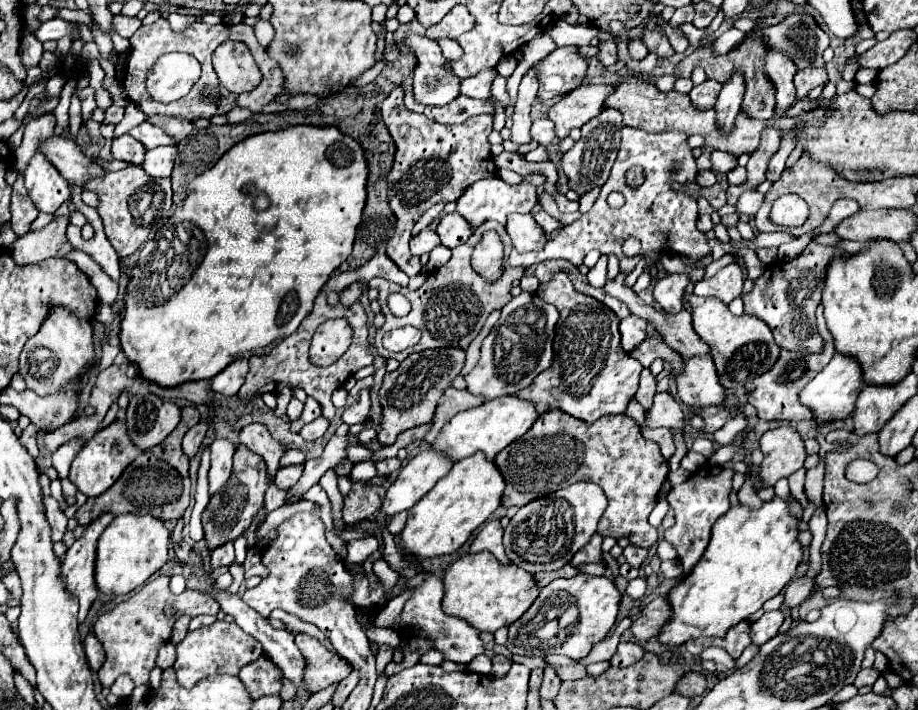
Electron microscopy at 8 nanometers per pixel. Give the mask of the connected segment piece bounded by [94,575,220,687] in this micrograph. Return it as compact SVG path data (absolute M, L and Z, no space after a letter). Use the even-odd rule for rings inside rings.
M160 575L154 581L148 581L140 591L136 591L130 599L118 603L114 609L102 613L94 625L94 635L98 641L102 641L104 651L106 651L106 661L98 671L98 679L104 687L110 687L118 675L126 673L132 677L136 685L148 685L150 681L150 671L154 669L154 661L158 655L158 649L168 643L172 635L174 623L182 617L194 617L194 615L218 615L220 607L218 603L202 591L186 589L180 595L174 595L170 591L170 577ZM170 607L174 609L174 615L166 615L164 609Z

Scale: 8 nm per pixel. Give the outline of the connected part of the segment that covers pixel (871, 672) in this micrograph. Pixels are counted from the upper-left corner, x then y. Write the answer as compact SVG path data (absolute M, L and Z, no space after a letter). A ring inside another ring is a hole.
M860 669L856 679L854 679L854 687L864 687L864 685L874 685L874 681L880 677L880 673L876 669Z

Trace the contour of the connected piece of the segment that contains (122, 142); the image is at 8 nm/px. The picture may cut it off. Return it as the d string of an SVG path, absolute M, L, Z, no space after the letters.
M128 133L112 139L112 157L114 159L122 159L122 161L128 161L128 163L142 163L144 153L146 153L144 145Z

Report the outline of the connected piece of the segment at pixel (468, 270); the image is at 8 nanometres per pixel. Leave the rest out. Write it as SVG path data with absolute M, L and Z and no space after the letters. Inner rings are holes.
M489 220L488 223L484 223L466 243L458 245L452 249L452 257L448 261L446 267L438 269L434 275L430 275L430 281L424 283L420 289L416 291L410 291L408 287L400 287L400 291L410 299L412 303L412 311L408 313L408 317L402 317L402 319L396 319L390 311L388 311L388 305L386 305L386 297L388 293L392 291L398 291L398 285L396 283L390 283L390 281L382 281L382 279L372 279L368 283L368 287L374 287L378 289L378 303L382 307L382 313L386 315L386 323L382 325L382 329L376 331L376 337L374 337L374 347L376 351L384 357L384 359L398 359L402 361L406 355L414 353L414 351L424 351L424 349L436 349L436 347L462 347L466 349L470 345L470 341L480 333L486 317L494 311L494 309L500 309L504 307L512 295L510 295L510 289L512 289L512 282L516 279L520 279L524 275L524 267L503 267L502 277L498 281L486 281L482 275L478 275L472 265L470 265L470 257L472 257L472 251L476 247L478 241L482 239L482 235L488 231L488 229L494 229L500 236L504 246L505 258L508 259L509 254L513 248L511 239L506 232L505 227L494 220ZM404 325L414 325L416 329L422 331L422 339L412 345L410 349L402 351L402 353L390 353L382 347L382 335L394 327L404 327Z

